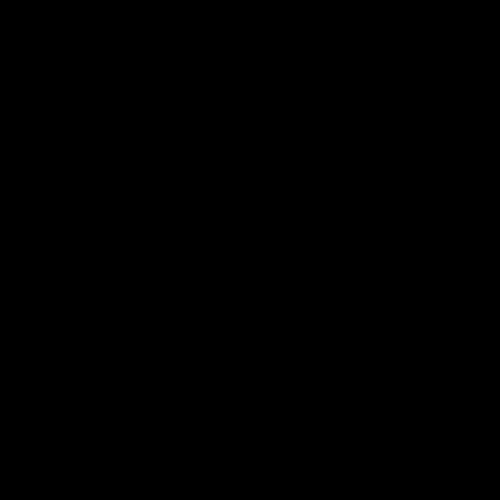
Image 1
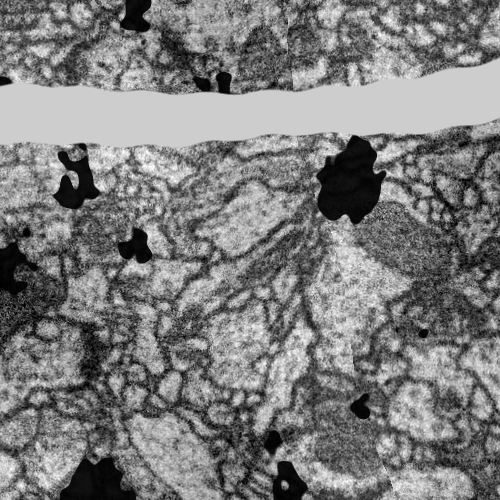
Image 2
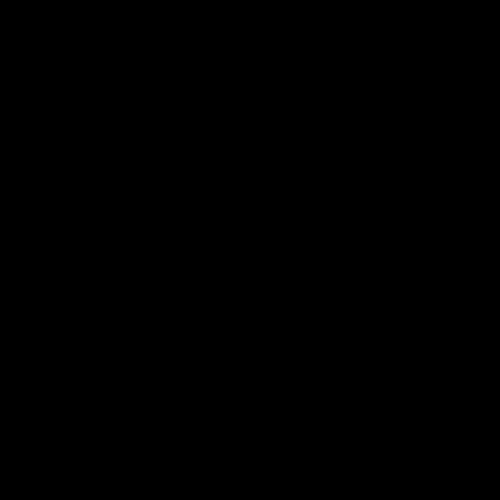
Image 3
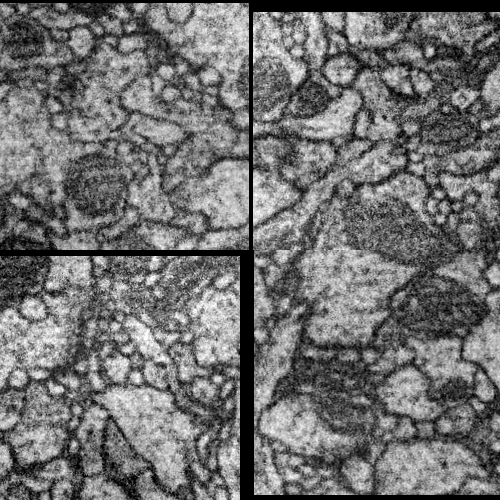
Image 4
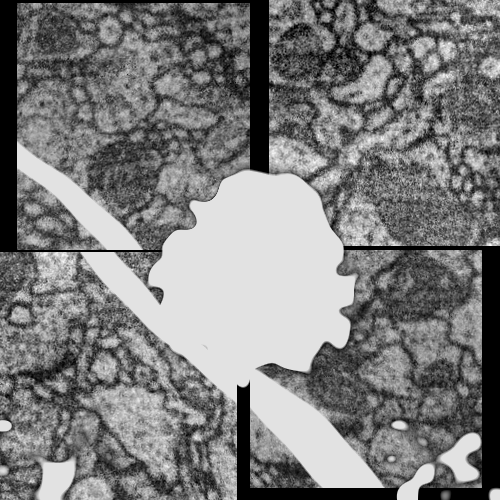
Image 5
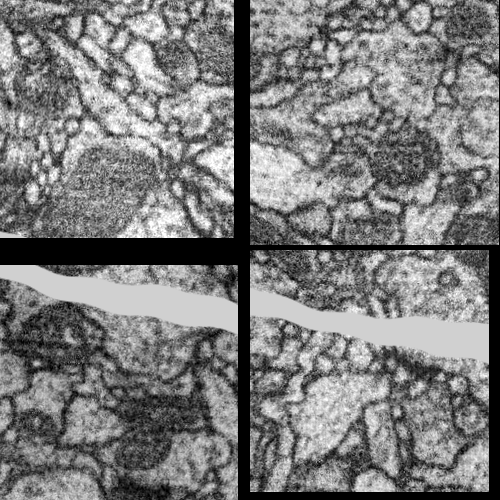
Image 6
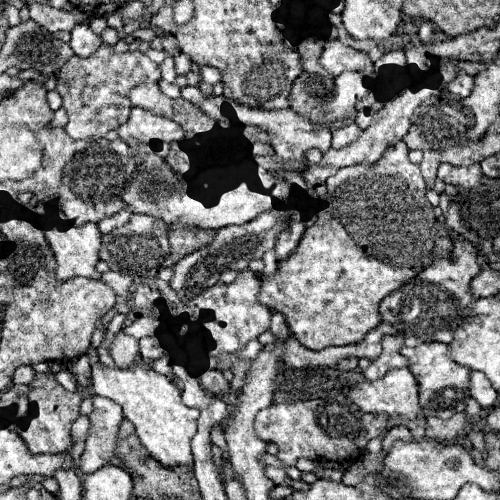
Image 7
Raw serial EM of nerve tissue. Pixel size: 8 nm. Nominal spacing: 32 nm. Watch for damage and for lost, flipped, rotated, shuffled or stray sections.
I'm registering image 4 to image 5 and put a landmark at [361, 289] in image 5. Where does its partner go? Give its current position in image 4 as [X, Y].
[372, 310]

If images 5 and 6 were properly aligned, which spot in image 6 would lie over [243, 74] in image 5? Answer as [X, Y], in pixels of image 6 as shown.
[288, 70]

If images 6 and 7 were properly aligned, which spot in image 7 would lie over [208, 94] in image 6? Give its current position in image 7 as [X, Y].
[279, 121]

